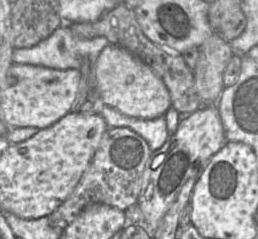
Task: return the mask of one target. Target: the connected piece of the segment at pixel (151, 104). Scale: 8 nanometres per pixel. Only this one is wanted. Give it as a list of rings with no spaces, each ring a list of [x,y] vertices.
[[[116,44],[106,45],[96,62],[95,92],[103,102],[122,114],[140,119],[154,119],[171,107],[170,93],[164,81],[141,58]]]

